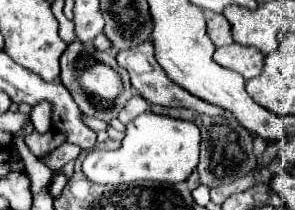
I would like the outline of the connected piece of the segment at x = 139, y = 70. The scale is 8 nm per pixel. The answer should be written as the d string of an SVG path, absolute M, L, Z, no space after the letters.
M144 42L144 46L138 46L136 50L122 50L118 56L118 66L122 66L128 74L130 74L130 82L132 82L132 88L150 104L160 104L160 106L178 106L178 108L190 108L190 110L196 110L200 114L226 114L224 110L218 110L216 106L212 104L206 104L204 100L200 98L194 98L190 92L186 92L184 88L180 88L178 84L174 84L166 72L162 70L162 66L156 62L154 58L154 46L152 42Z

